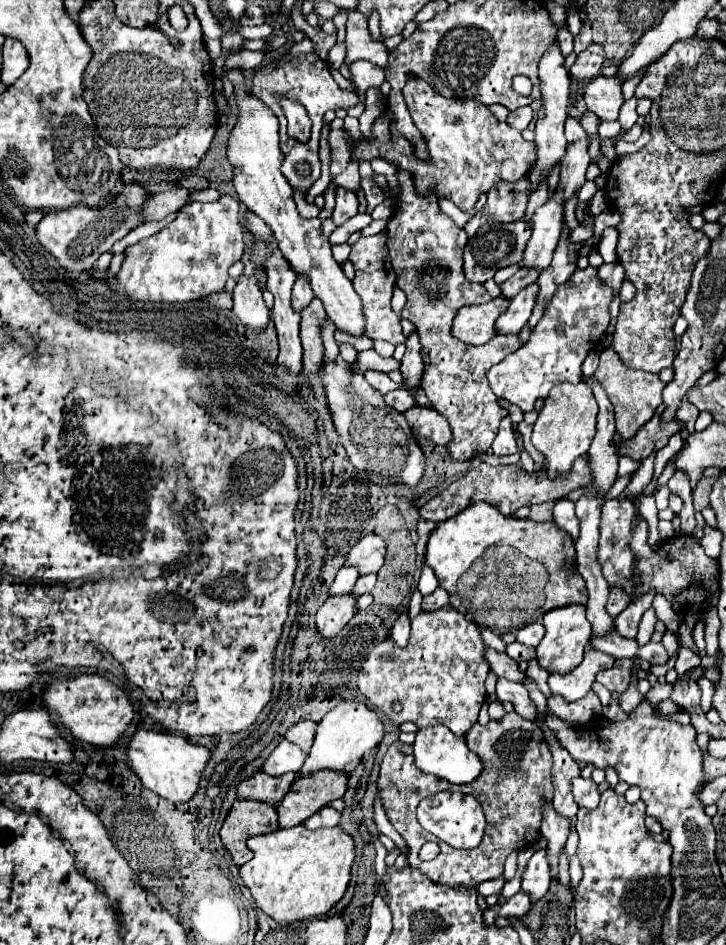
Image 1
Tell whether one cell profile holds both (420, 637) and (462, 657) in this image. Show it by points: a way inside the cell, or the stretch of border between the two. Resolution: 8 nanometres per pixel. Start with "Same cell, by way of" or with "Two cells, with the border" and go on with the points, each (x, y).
Same cell, by way of (431, 633), (450, 633)

